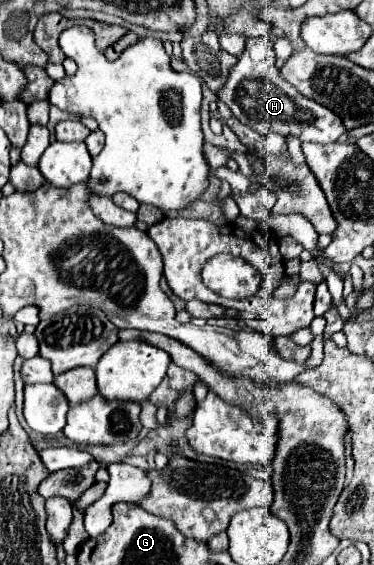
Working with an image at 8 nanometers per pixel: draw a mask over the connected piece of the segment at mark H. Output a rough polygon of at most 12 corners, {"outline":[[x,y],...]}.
{"outline":[[247,39],[215,95],[259,135],[327,145],[333,111],[279,75],[273,43]]}

